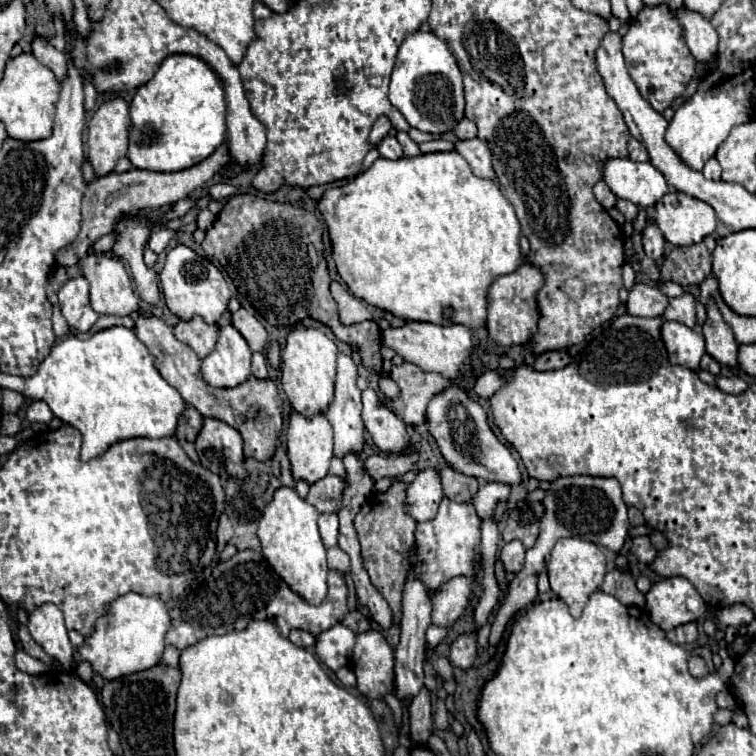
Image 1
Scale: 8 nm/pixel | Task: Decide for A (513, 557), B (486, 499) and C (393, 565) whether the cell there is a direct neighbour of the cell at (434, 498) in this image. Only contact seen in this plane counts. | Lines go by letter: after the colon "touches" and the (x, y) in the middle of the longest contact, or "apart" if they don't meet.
A: apart
B: apart
C: touches (405, 505)

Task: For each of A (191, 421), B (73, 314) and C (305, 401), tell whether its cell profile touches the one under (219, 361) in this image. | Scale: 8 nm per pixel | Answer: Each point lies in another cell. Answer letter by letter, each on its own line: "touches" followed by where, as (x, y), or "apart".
A: apart
B: apart
C: apart

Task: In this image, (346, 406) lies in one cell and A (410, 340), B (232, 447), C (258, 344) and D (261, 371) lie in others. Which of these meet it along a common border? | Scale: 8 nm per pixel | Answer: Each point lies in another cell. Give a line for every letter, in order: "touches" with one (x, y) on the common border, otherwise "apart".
A: apart
B: apart
C: apart
D: apart

